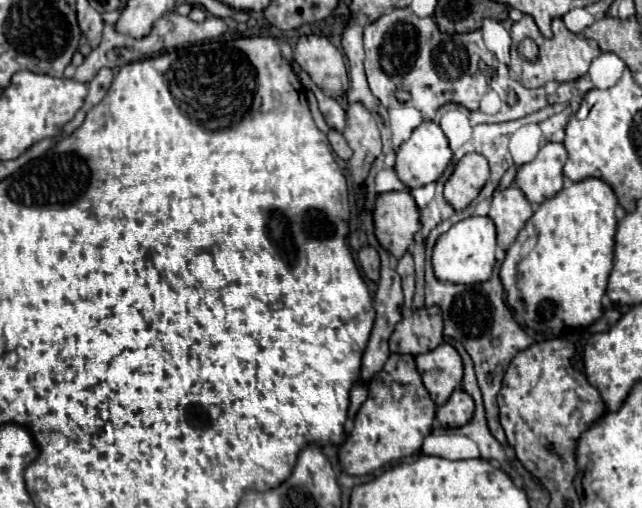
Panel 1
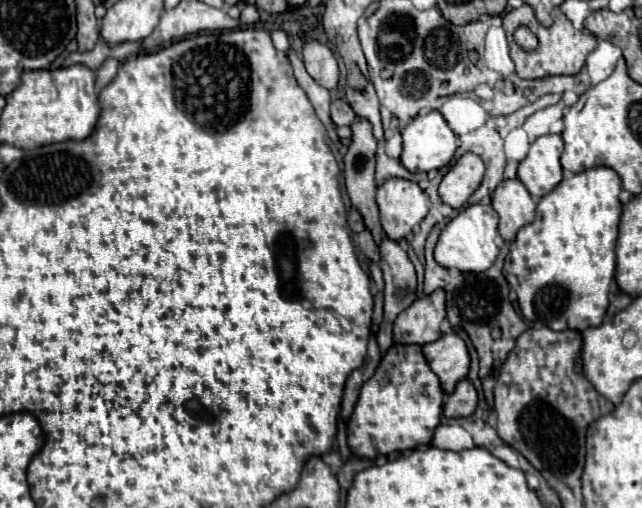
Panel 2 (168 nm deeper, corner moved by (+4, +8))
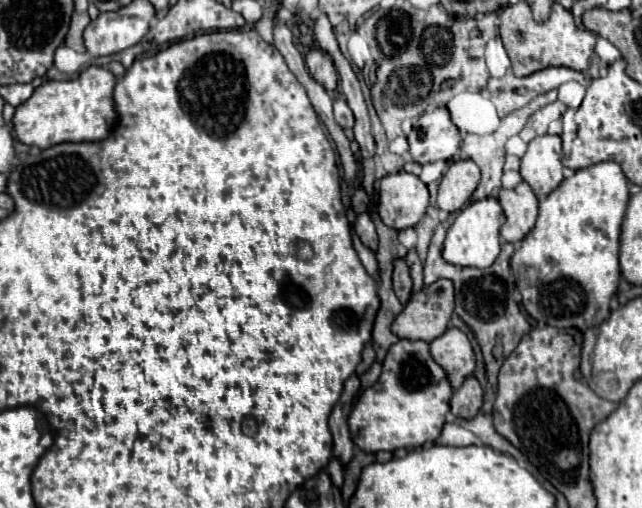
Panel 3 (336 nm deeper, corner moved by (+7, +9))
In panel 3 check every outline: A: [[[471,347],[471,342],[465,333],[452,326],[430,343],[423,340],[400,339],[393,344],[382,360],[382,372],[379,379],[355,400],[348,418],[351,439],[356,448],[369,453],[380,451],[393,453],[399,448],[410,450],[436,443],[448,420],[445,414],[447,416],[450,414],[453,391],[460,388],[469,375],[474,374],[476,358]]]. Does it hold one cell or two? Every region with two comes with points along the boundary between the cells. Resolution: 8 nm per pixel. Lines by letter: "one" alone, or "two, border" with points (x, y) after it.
A: two, border (430, 343), (430, 356), (444, 371), (453, 390)

